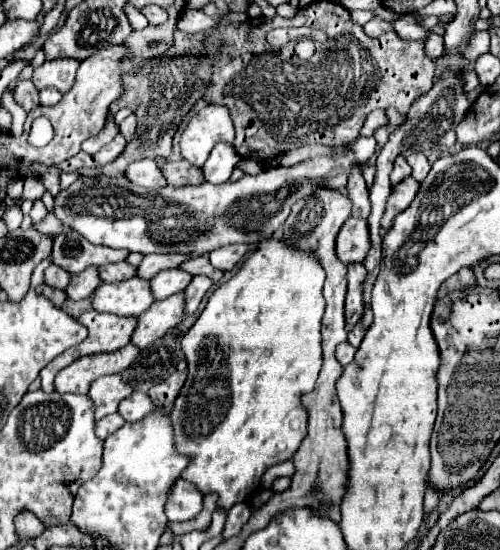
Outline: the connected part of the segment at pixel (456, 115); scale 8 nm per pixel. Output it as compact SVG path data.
M444 71L444 75L440 77L438 83L434 83L434 87L424 93L414 105L412 109L408 111L408 121L404 125L400 125L394 133L390 133L390 141L382 147L382 151L378 153L378 159L376 159L376 177L374 177L374 185L370 187L370 201L372 201L372 213L368 217L368 225L370 225L370 239L372 239L372 247L364 259L364 265L368 269L368 279L366 279L366 313L362 317L362 321L348 333L348 341L358 347L362 343L362 337L366 333L366 329L370 327L370 321L372 321L372 311L370 311L370 291L372 291L372 283L378 275L378 269L380 269L380 259L382 259L382 237L380 237L380 219L382 219L382 213L386 209L386 201L388 201L388 195L390 195L390 185L388 185L388 177L390 177L390 171L392 171L392 165L394 165L394 159L398 155L404 153L404 149L408 147L410 151L424 151L428 147L440 147L440 149L448 149L456 143L456 125L462 121L462 117L468 113L470 109L470 103L468 103L468 97L464 93L464 81L458 73L454 71Z

